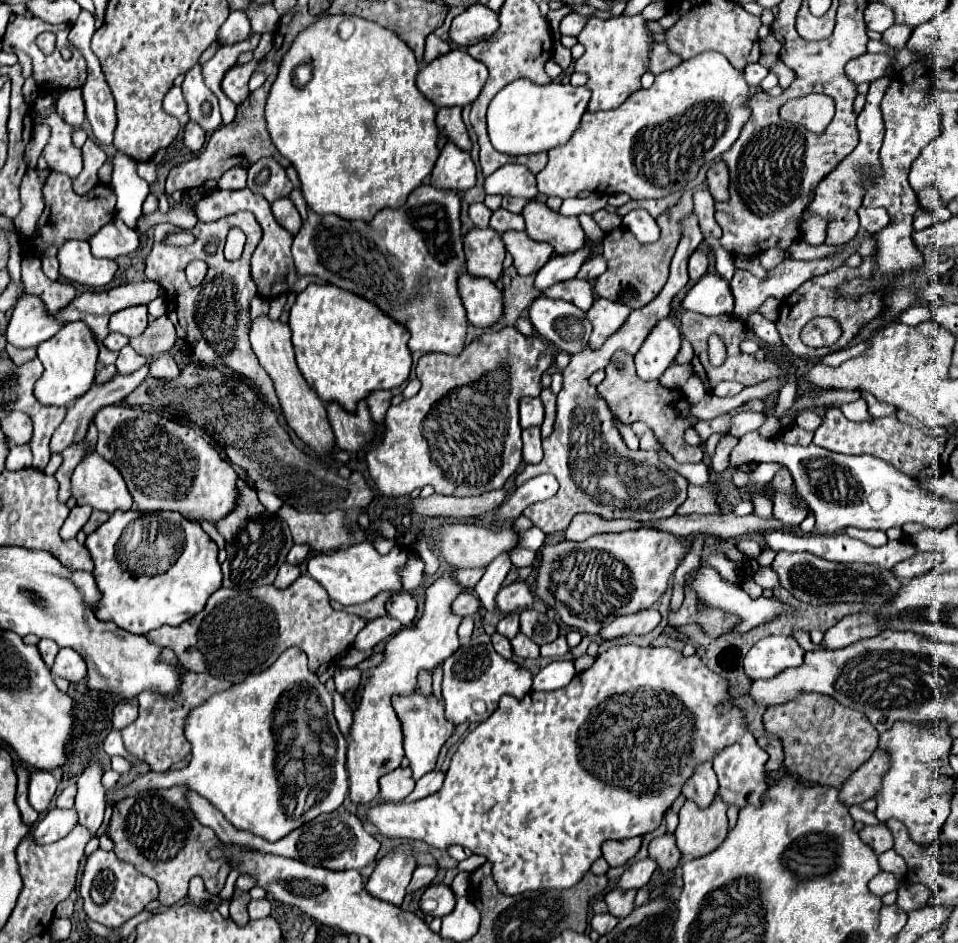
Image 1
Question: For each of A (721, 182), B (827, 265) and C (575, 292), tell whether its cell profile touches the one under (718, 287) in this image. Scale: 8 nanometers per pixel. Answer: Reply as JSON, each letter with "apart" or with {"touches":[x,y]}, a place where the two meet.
{"A":"apart","B":{"touches":[732,295]},"C":"apart"}

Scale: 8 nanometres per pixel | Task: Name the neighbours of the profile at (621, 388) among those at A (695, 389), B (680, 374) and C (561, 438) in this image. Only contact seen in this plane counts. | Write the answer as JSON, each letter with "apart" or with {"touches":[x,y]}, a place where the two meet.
{"A":{"touches":[685,397]},"B":{"touches":[668,387]},"C":{"touches":[617,351]}}

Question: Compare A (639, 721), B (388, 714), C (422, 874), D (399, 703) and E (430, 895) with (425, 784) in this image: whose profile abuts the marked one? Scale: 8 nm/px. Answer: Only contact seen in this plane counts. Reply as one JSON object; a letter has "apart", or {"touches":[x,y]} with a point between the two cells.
{"A":{"touches":[427,795]},"B":"apart","C":"apart","D":{"touches":[424,774]},"E":"apart"}

